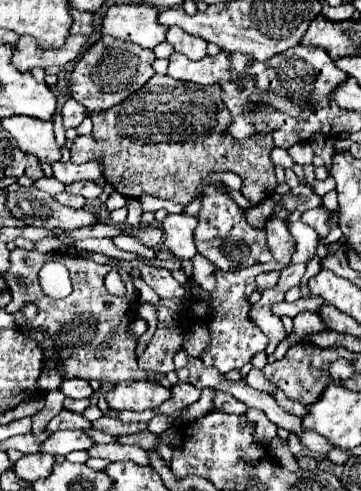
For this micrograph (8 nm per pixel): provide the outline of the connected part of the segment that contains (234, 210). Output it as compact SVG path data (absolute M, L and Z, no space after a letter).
M207 188L203 194L199 224L195 228L195 246L201 256L205 256L223 272L271 260L271 252L265 240L265 230L251 228L243 218L243 210L225 192L217 188Z

